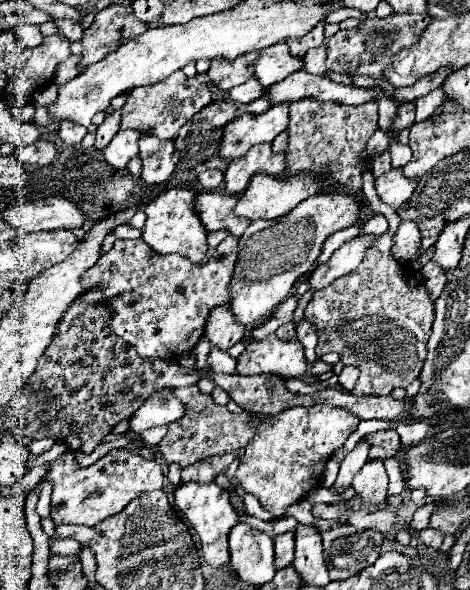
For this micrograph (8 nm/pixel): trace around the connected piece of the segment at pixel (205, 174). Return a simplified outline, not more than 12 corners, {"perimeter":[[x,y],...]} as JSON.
{"perimeter":[[203,170],[199,184],[215,190],[223,184],[221,170]]}

